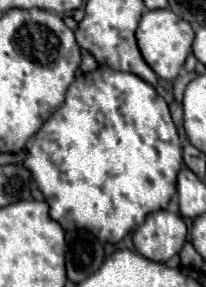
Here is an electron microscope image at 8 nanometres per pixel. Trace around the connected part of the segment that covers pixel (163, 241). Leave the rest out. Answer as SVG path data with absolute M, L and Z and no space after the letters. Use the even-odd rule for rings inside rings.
M156 211L134 231L134 245L142 257L164 263L178 255L186 241L186 223L170 211Z

